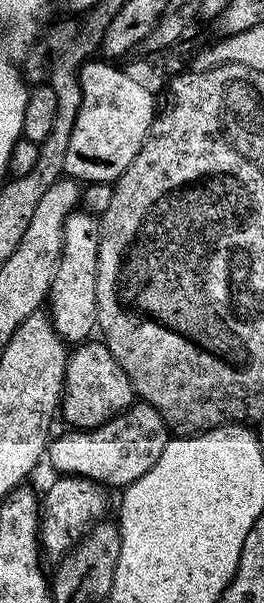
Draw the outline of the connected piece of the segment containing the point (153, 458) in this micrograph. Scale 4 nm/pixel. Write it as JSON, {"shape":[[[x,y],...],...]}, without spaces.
{"shape":[[[144,402],[134,403],[132,408],[113,417],[108,424],[104,425],[103,432],[109,435],[111,447],[121,447],[122,454],[129,456],[129,464],[123,465],[122,468],[97,468],[96,462],[88,460],[85,456],[95,455],[97,448],[104,446],[105,440],[103,437],[97,436],[101,434],[85,430],[74,435],[77,437],[74,438],[73,444],[68,444],[65,440],[58,442],[57,464],[62,468],[60,471],[74,476],[87,476],[90,480],[96,480],[106,486],[112,486],[114,489],[117,487],[117,490],[124,490],[139,478],[143,478],[143,474],[147,474],[151,470],[151,466],[155,466],[155,462],[159,462],[159,454],[163,454],[165,444],[171,439],[171,432],[165,425],[165,419],[152,405]]]}

